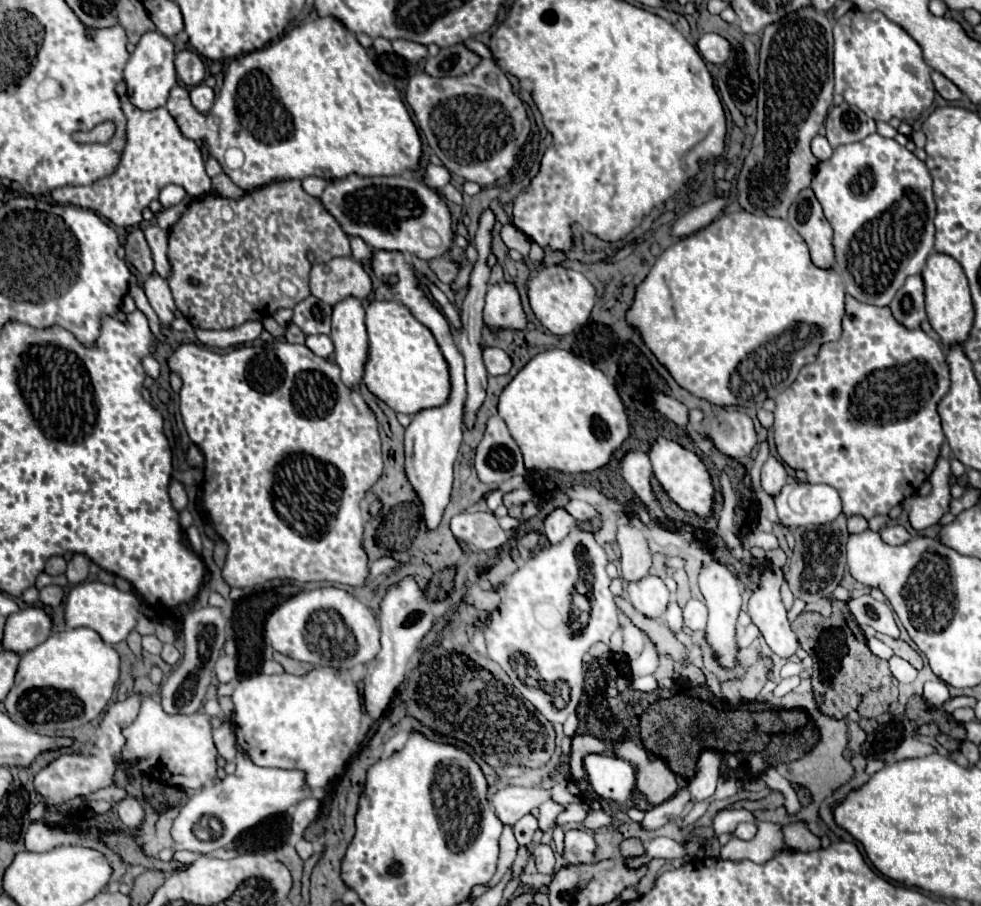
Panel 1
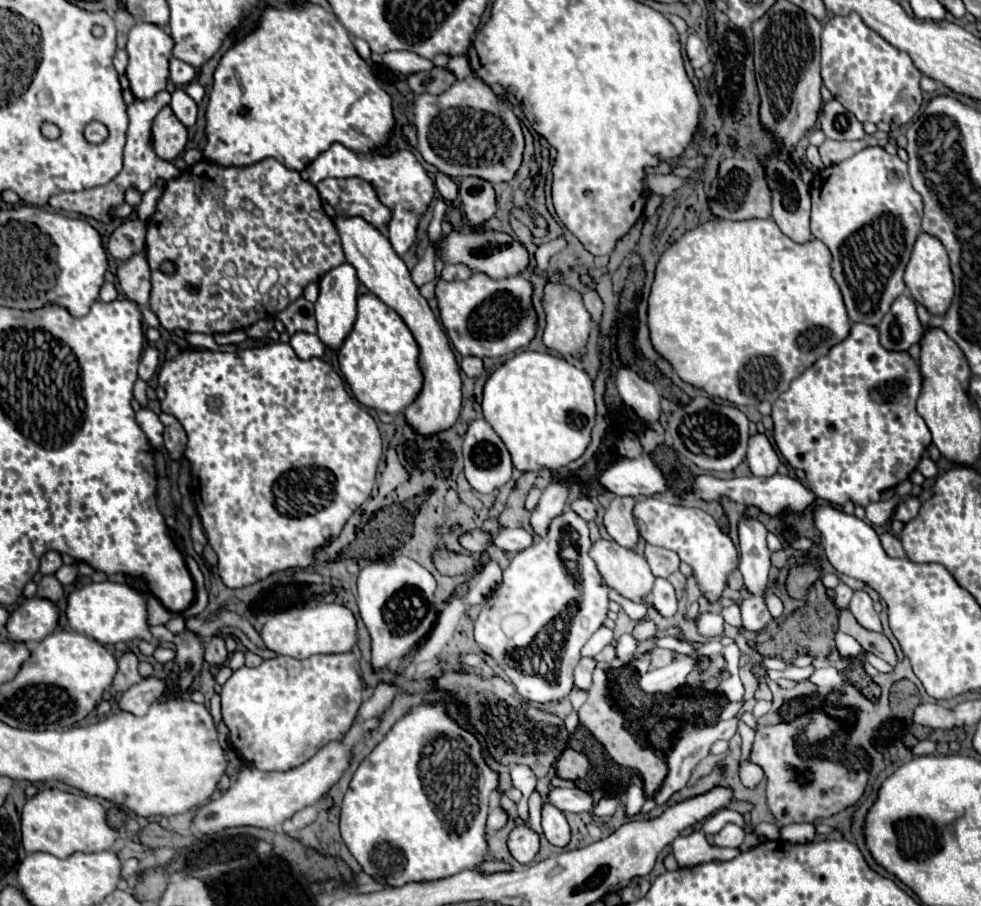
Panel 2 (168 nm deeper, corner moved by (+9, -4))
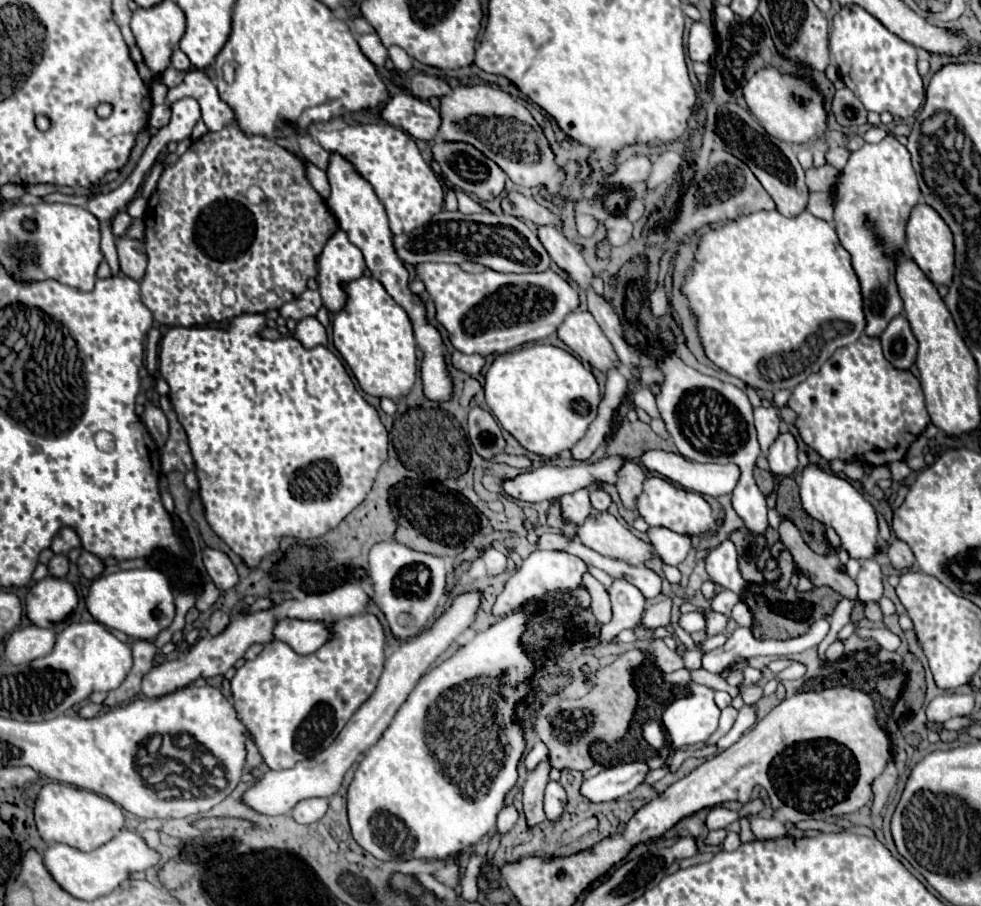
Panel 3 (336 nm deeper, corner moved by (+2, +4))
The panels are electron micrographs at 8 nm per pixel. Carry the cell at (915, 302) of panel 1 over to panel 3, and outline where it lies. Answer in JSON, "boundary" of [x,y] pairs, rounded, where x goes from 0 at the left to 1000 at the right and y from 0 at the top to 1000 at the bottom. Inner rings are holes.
{"boundary":[[[915,348],[905,357],[901,368],[897,370],[897,376],[899,376],[901,394],[907,401],[913,401],[913,405],[928,407],[928,403],[934,396],[936,376],[934,376],[934,372],[928,363],[928,357],[922,348]]]}

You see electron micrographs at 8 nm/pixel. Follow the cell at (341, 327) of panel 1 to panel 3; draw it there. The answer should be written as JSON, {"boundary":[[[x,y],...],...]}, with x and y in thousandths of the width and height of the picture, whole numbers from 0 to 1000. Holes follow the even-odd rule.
{"boundary":[[[345,255],[334,264],[326,281],[326,326],[336,345],[345,345],[353,339],[355,326],[351,312],[363,310],[371,304],[371,281],[355,266],[351,255]]]}

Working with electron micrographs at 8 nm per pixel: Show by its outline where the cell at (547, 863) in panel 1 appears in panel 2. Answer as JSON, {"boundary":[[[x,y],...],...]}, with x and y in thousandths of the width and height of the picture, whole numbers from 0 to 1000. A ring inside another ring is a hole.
{"boundary":[[[535,906],[533,911],[527,911],[519,924],[517,924],[517,935],[519,942],[533,955],[543,953],[547,939],[549,939],[549,922],[539,913]]]}

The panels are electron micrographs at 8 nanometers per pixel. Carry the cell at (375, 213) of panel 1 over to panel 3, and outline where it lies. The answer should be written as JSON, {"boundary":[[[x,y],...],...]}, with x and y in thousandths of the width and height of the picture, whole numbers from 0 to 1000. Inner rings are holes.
{"boundary":[[[312,145],[312,147],[306,147],[304,158],[306,158],[306,167],[308,167],[308,171],[310,171],[316,180],[320,180],[322,184],[326,184],[328,189],[334,189],[334,182],[336,182],[334,169],[332,169],[324,158],[318,156],[318,151],[316,151],[314,145]]]}

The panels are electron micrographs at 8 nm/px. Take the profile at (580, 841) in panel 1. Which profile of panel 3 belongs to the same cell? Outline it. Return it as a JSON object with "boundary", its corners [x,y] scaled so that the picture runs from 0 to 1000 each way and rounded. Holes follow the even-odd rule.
{"boundary":[[[561,862],[557,866],[557,880],[555,880],[555,895],[557,895],[557,902],[561,906],[571,906],[573,900],[575,900],[575,891],[577,891],[577,873],[573,871],[571,864],[567,862]]]}

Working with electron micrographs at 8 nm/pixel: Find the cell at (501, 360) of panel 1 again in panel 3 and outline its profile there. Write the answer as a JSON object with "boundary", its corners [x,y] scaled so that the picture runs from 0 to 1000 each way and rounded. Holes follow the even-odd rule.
{"boundary":[[[463,387],[461,390],[461,401],[463,401],[463,405],[471,407],[473,412],[487,414],[491,409],[491,405],[493,405],[493,394],[491,392],[475,392],[475,390]]]}

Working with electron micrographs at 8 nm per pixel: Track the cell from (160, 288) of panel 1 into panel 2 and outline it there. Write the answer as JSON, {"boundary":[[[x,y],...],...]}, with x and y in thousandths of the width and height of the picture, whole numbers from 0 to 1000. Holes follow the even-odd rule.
{"boundary":[[[142,277],[134,286],[121,290],[119,295],[119,308],[123,315],[123,321],[138,334],[150,337],[152,323],[154,323],[154,299],[148,286],[148,279]]]}

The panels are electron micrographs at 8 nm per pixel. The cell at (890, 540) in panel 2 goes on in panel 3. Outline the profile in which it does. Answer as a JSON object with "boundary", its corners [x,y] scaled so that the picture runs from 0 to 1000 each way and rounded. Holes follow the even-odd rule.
{"boundary":[[[909,595],[905,606],[903,606],[903,610],[905,610],[905,615],[907,615],[907,619],[909,619],[909,624],[913,628],[926,628],[926,626],[932,624],[930,606],[917,595]]]}

